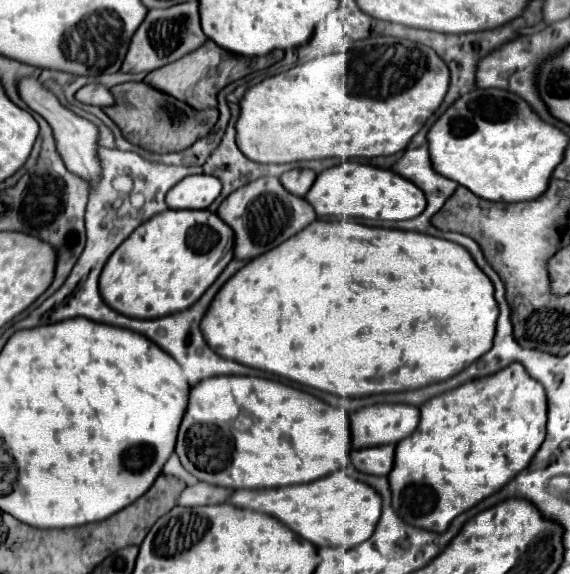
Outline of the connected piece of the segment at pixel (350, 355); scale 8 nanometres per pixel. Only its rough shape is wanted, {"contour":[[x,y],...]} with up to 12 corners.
{"contour":[[314,220],[220,288],[228,360],[342,398],[492,348],[460,244]]}

